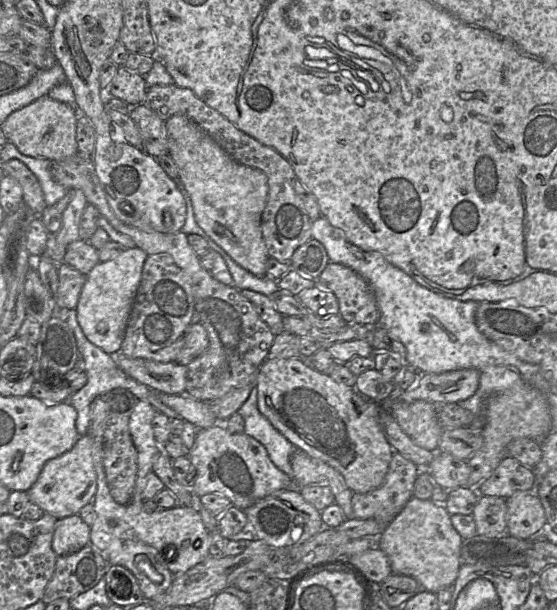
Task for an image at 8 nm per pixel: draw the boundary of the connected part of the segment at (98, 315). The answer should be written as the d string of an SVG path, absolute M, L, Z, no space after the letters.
M139 247L127 248L116 258L99 262L86 276L75 308L77 321L86 338L108 354L121 350L147 257Z

